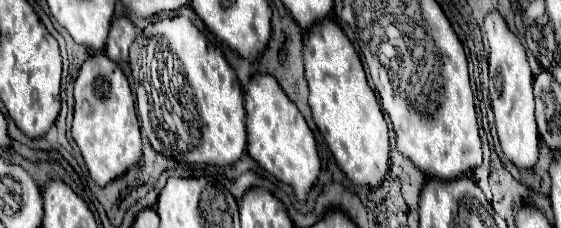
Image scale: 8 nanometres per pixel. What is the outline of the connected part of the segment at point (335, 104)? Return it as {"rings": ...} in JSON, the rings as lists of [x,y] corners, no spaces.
{"rings":[[[324,19],[306,31],[304,65],[306,65],[306,81],[310,87],[308,105],[312,109],[312,119],[318,131],[322,133],[328,149],[332,151],[338,167],[354,185],[368,185],[370,189],[376,189],[384,181],[390,169],[390,133],[382,109],[374,97],[374,91],[366,81],[366,73],[360,63],[360,57],[356,55],[352,43],[348,41],[348,37],[344,35],[344,31],[334,19]]]}

